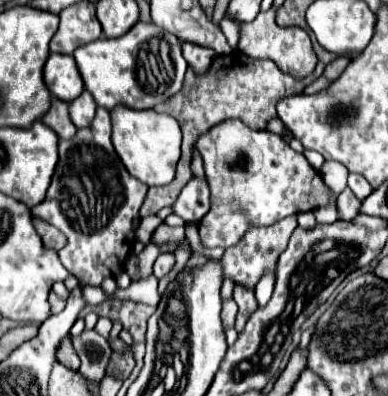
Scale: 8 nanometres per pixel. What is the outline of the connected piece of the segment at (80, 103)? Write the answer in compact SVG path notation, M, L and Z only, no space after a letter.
M84 91L70 103L70 119L78 129L88 127L90 121L94 119L94 113L96 113L96 101L88 91Z

